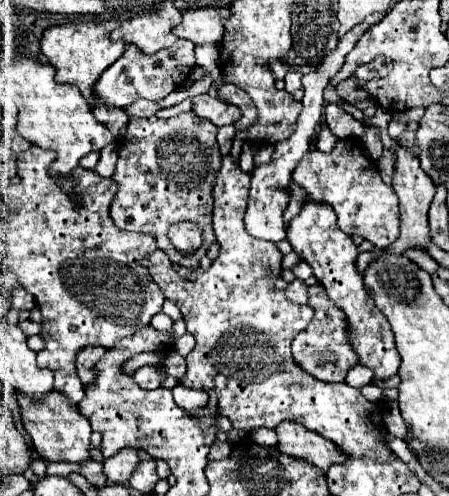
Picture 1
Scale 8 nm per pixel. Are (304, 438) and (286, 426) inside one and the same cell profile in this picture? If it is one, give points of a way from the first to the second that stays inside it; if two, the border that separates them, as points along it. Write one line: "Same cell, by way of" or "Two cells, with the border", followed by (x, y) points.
Same cell, by way of (297, 441)

